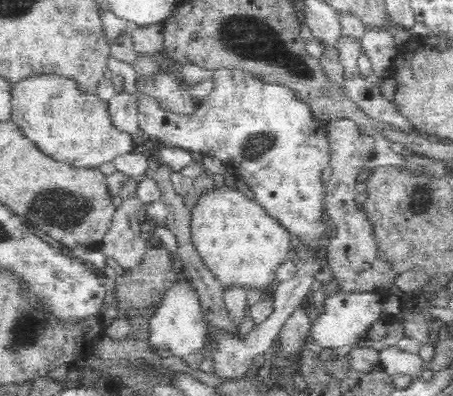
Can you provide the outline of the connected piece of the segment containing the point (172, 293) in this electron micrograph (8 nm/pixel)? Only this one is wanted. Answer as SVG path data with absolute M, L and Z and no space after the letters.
M185 277L179 278L169 284L169 288L162 296L161 304L156 308L150 318L151 334L147 345L154 351L167 349L174 357L183 359L189 355L203 356L209 342L210 326L203 319L202 305L197 290L186 281Z

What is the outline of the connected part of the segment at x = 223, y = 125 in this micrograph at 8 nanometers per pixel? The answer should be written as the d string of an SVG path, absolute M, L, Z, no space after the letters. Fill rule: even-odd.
M218 68L214 70L214 90L204 97L194 112L182 116L161 107L153 96L137 92L138 126L145 137L155 136L165 146L185 148L194 153L198 160L205 156L218 158L233 173L240 176L255 195L255 202L266 209L266 213L280 220L295 239L295 243L316 247L324 242L329 226L324 215L325 185L322 170L329 164L329 140L326 123L314 118L311 106L302 101L297 92L277 82L264 80L251 72L239 68Z

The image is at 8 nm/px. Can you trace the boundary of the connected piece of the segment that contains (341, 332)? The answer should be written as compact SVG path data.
M336 290L327 293L323 302L323 313L311 323L311 337L324 349L338 349L353 345L360 340L361 335L367 334L370 326L382 320L383 300L385 293L379 292L346 292Z

